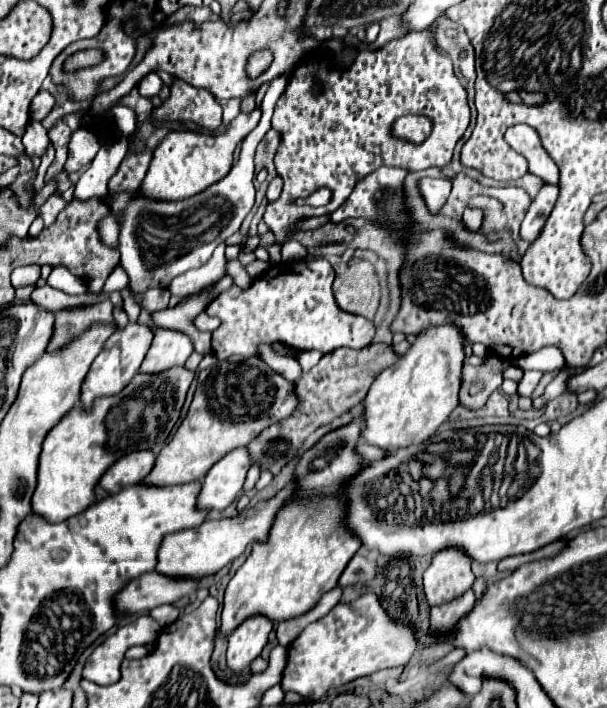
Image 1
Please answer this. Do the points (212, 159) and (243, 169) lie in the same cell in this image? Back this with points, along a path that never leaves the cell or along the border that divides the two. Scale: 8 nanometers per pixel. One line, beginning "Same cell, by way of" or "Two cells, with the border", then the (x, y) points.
Two cells, with the border (143, 198), (168, 202), (190, 199), (192, 196), (201, 193), (201, 191), (206, 191), (217, 181), (221, 181), (223, 177), (226, 177), (235, 162)

